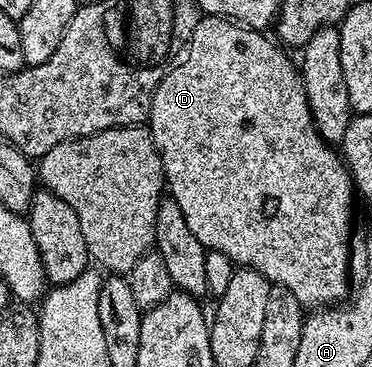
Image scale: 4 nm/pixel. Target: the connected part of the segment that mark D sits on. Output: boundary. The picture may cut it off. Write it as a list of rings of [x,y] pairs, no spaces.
[[[201,17],[200,23],[194,28],[192,39],[188,42],[186,53],[183,55],[183,58],[185,57],[184,63],[181,66],[173,65],[165,73],[164,79],[158,84],[158,88],[154,92],[150,115],[152,139],[164,165],[164,181],[167,193],[178,204],[178,208],[182,208],[182,216],[186,216],[186,224],[189,226],[190,232],[194,232],[194,236],[198,236],[198,240],[204,246],[205,251],[222,252],[222,256],[229,258],[237,267],[257,270],[273,286],[281,286],[294,292],[294,297],[305,308],[327,308],[343,303],[350,294],[348,233],[352,230],[354,183],[341,155],[316,133],[316,125],[312,122],[310,104],[306,100],[306,88],[304,81],[300,79],[297,63],[293,59],[291,62],[283,54],[285,51],[271,37],[268,39],[268,36],[267,33],[259,30],[251,30],[248,26],[241,26],[239,22],[234,22],[231,18]]]

